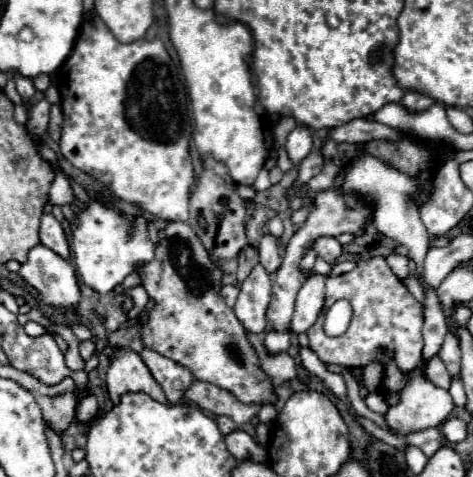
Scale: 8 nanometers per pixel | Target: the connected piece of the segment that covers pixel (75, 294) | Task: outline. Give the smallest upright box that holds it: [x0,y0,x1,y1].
[19,245,81,307]

